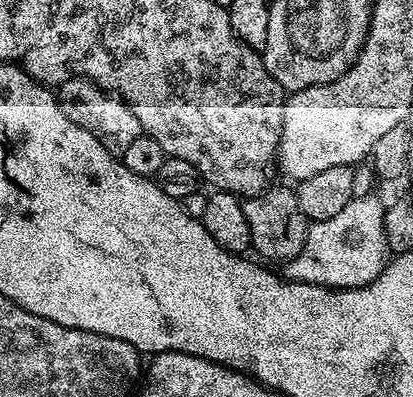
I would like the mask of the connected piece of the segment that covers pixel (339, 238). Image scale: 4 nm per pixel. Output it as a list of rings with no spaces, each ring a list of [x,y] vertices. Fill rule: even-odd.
[[[353,196],[352,201],[346,203],[342,211],[338,211],[338,215],[309,224],[302,251],[283,266],[283,276],[287,280],[304,281],[307,285],[327,285],[329,289],[359,289],[367,287],[384,270],[390,257],[390,253],[387,253],[387,249],[390,249],[390,238],[384,231],[386,205],[376,197],[360,196]]]

